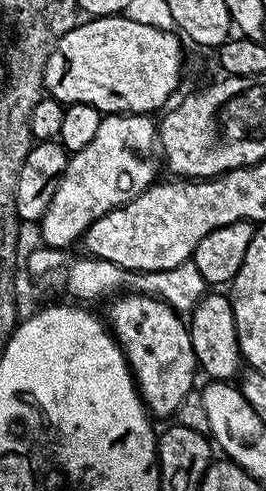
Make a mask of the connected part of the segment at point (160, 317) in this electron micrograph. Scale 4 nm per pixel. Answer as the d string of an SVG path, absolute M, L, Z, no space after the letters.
M125 291L114 296L109 303L108 328L125 352L125 361L133 372L145 408L154 418L171 416L188 399L193 380L199 377L188 324L182 314L175 312L165 301L148 297L145 293Z

